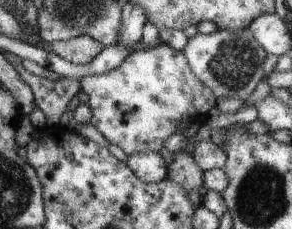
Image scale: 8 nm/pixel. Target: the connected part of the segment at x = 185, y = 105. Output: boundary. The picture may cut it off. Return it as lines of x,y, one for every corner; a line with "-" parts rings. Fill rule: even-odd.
161,43
151,49
141,49
132,53
109,73
98,76
85,76
80,79
81,89
89,95
88,104
91,106
93,117
91,124
105,137
108,143
121,147
129,156
145,152
163,153
165,141
180,129
179,121
189,118
200,120
217,105
218,97
212,89
206,87
190,68
185,55

